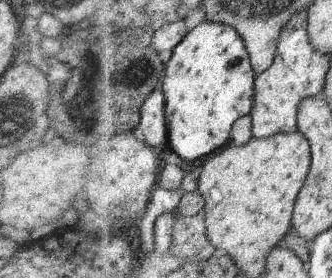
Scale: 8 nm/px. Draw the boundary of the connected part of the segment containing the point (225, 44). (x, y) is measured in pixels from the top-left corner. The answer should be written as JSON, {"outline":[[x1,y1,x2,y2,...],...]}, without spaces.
{"outline":[[206,19,173,52,166,63,163,85,168,99,169,147,182,159,197,161,225,148,233,125,252,115,259,75,237,28,222,22]]}

